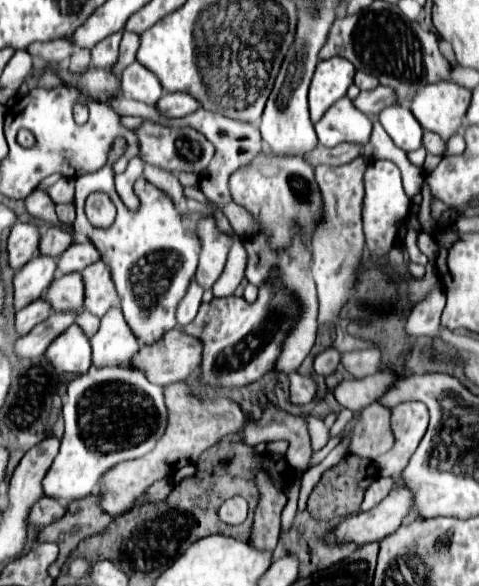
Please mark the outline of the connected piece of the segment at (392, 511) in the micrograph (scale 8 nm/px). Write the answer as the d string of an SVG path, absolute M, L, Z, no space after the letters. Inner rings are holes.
M395 487L375 509L367 513L357 513L345 519L333 533L327 533L325 539L343 543L371 543L381 541L383 537L397 531L403 519L413 511L413 493L407 487Z

